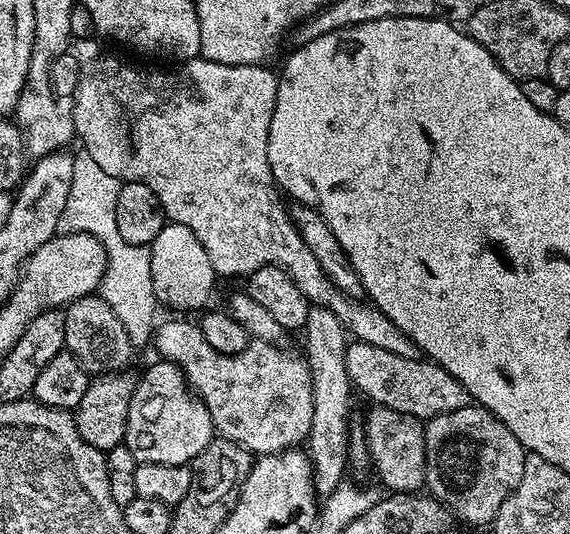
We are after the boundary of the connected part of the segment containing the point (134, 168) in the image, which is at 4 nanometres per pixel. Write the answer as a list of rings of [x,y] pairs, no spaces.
[[[94,37],[81,38],[73,46],[75,62],[79,65],[79,79],[74,79],[73,82],[73,93],[75,95],[73,120],[75,121],[75,138],[78,141],[83,141],[85,154],[93,156],[97,168],[109,172],[109,176],[123,182],[149,184],[149,188],[153,188],[153,192],[157,192],[157,200],[161,200],[164,215],[170,221],[185,224],[185,228],[189,228],[193,232],[193,236],[197,236],[197,240],[201,240],[201,248],[205,248],[205,253],[209,255],[209,264],[213,264],[216,275],[243,274],[242,276],[250,276],[254,270],[262,266],[280,266],[294,280],[297,288],[303,293],[308,303],[329,308],[329,312],[333,312],[333,316],[337,316],[337,320],[358,341],[373,344],[373,348],[385,348],[385,352],[397,352],[397,356],[405,356],[406,358],[424,357],[423,350],[417,348],[417,344],[413,344],[413,340],[409,340],[409,336],[405,336],[405,332],[401,328],[397,328],[397,324],[393,324],[393,320],[389,320],[389,316],[385,316],[385,312],[381,312],[368,301],[346,298],[330,282],[328,276],[325,276],[325,272],[321,270],[321,266],[317,264],[316,257],[313,256],[308,245],[305,244],[305,240],[302,239],[301,232],[295,227],[290,209],[286,205],[283,207],[283,202],[285,203],[284,195],[279,187],[275,185],[275,177],[269,168],[269,124],[273,120],[273,108],[277,104],[277,88],[279,87],[279,78],[276,71],[274,74],[273,71],[267,70],[271,68],[263,64],[258,66],[234,66],[233,64],[209,62],[199,58],[190,58],[187,62],[178,63],[174,68],[171,68],[175,70],[147,71],[142,70],[139,66],[130,66],[129,63],[122,62],[117,55],[103,50],[102,44],[104,45],[104,43],[102,41],[99,41],[100,43],[95,41],[99,40]]]

